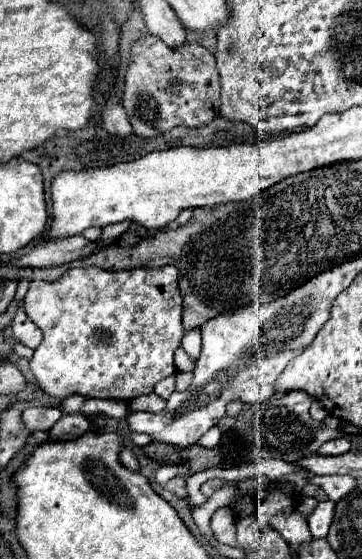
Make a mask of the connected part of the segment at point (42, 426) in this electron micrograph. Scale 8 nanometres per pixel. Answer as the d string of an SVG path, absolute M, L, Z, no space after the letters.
M33 406L27 408L23 414L23 422L27 428L31 430L51 430L53 424L63 416L63 412L59 408L41 408L41 406Z

